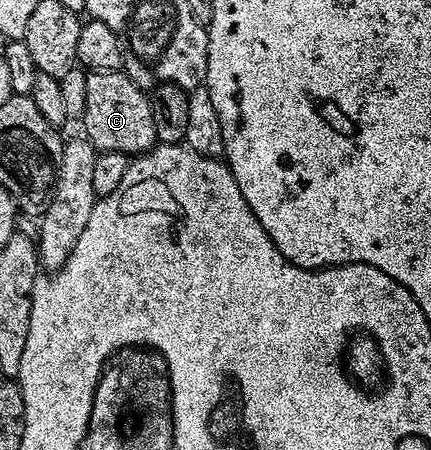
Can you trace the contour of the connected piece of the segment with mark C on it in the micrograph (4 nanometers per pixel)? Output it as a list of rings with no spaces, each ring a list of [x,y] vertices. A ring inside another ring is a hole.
[[[125,71],[87,72],[88,99],[80,124],[86,128],[85,136],[95,150],[107,153],[116,151],[127,155],[141,155],[153,149],[158,136],[154,126],[154,106],[147,90],[141,89]]]

